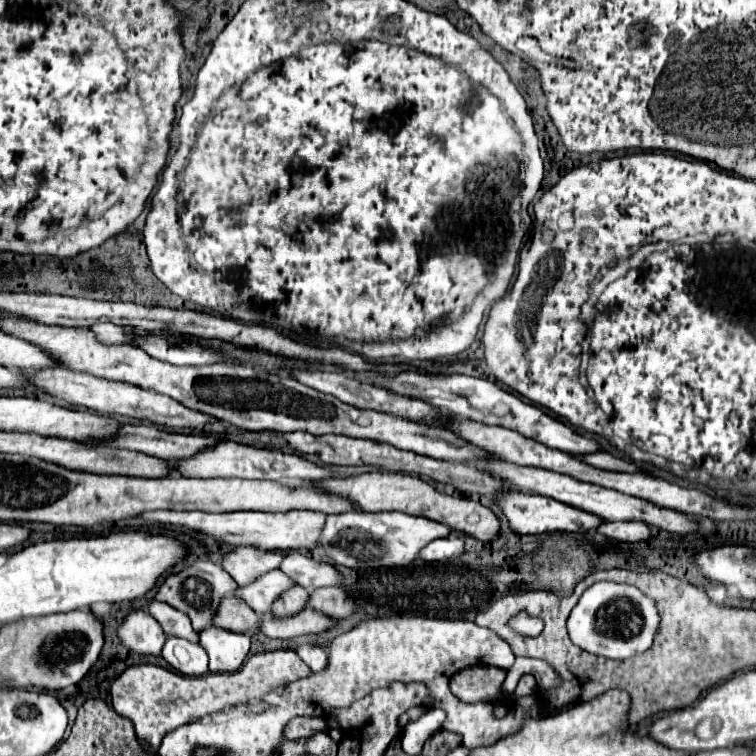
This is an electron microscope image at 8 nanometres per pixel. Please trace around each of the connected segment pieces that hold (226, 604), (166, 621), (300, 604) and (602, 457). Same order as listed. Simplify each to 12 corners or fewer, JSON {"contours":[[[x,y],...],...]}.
{"contours":[[[226,595],[214,627],[246,633],[260,617],[238,597]],[[152,601],[150,615],[166,635],[192,643],[198,633],[190,619],[168,603]],[[300,585],[284,591],[272,605],[280,617],[304,609],[308,591]],[[610,453],[576,455],[588,463],[606,471],[638,471],[636,463],[628,463]]]}

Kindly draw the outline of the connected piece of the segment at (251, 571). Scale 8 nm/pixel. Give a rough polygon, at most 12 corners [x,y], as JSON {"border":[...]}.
{"border":[[234,545],[220,565],[238,585],[278,569],[282,553]]}

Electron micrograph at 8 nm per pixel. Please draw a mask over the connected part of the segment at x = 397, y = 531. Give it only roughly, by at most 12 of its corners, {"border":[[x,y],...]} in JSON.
{"border":[[400,511],[326,517],[334,565],[404,567],[448,525]]}

